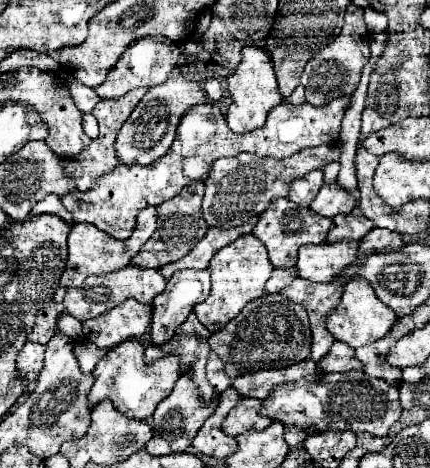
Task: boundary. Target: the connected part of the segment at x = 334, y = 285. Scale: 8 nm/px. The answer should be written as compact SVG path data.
M297 277L289 287L281 291L309 313L313 333L313 359L321 359L335 341L333 335L327 331L327 315L333 313L333 309L337 309L337 305L341 303L341 293L347 281L349 277L337 277L337 281L331 283L311 283L303 277Z

